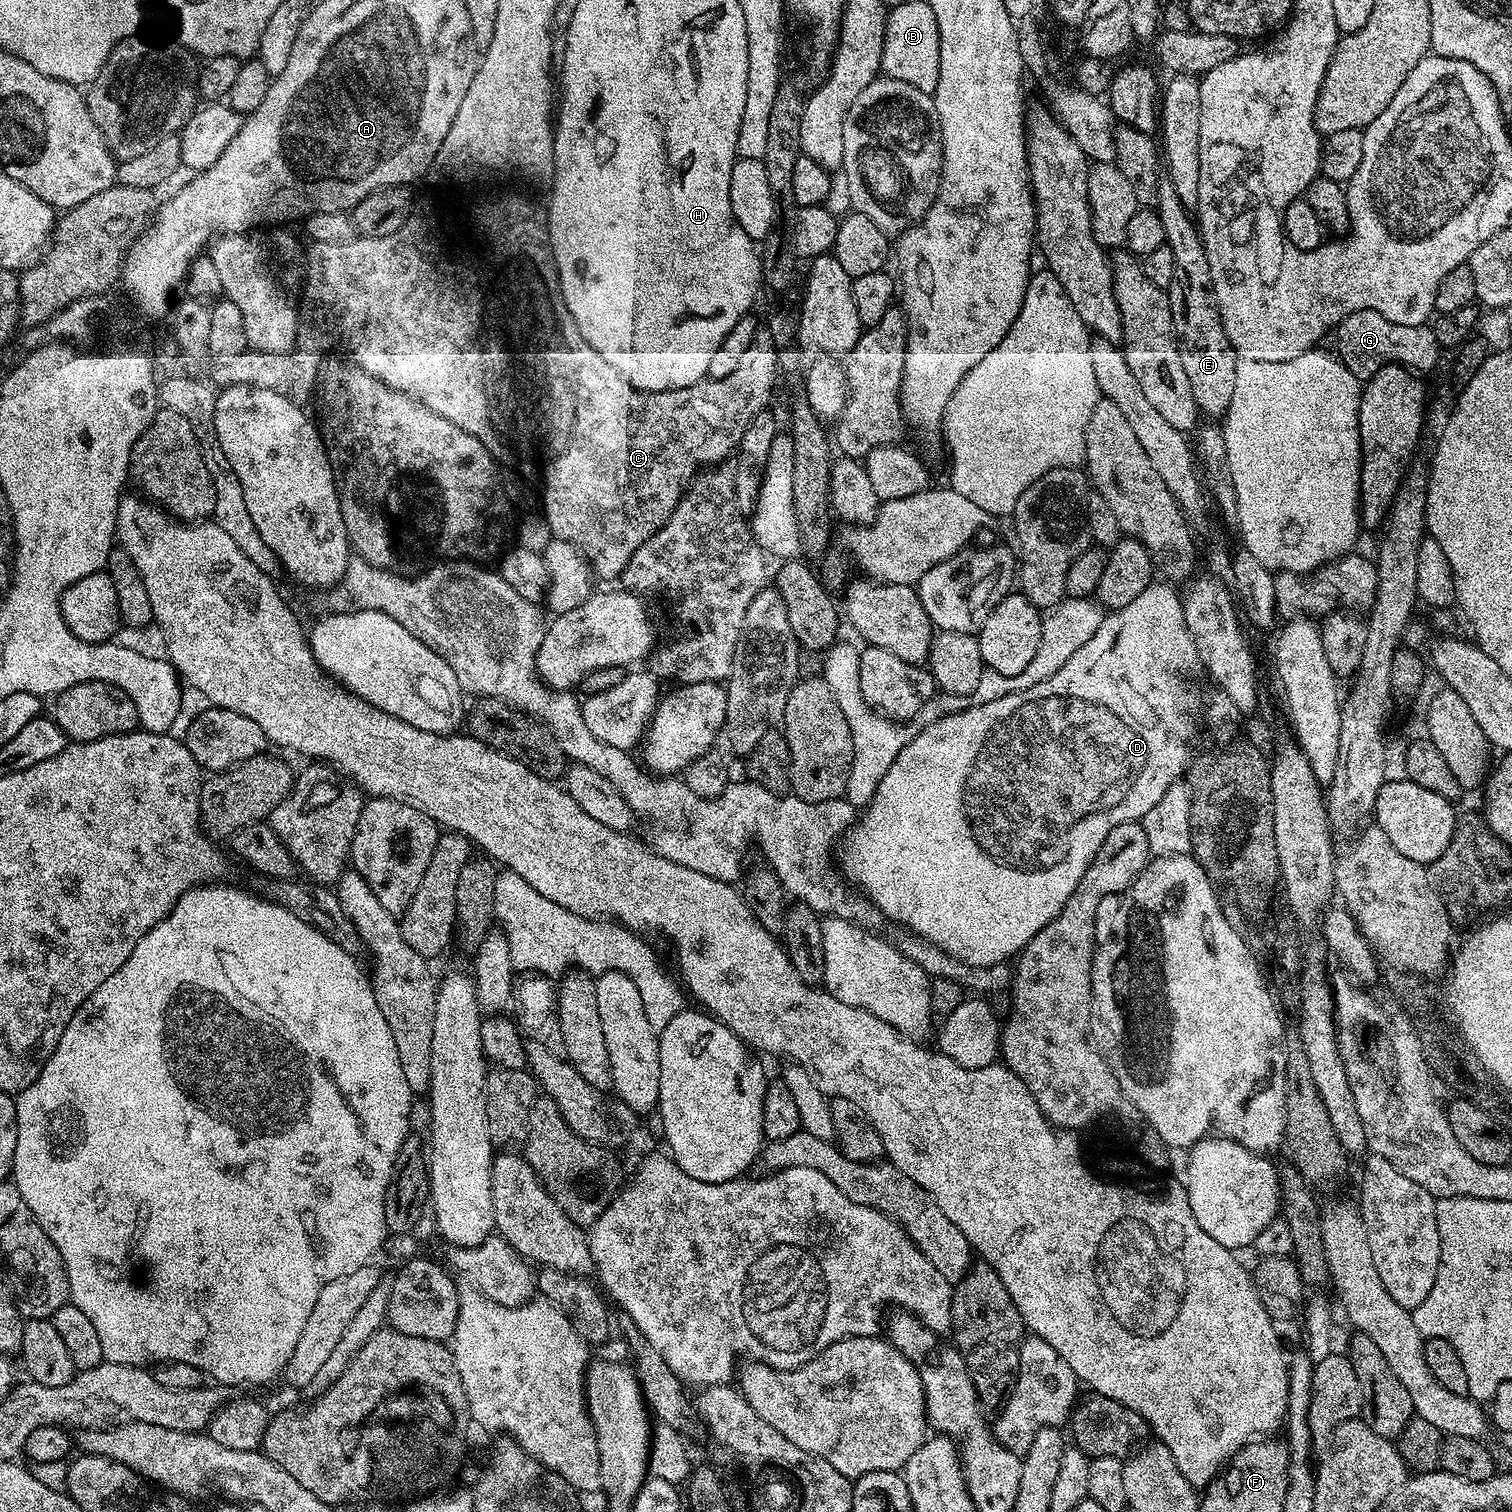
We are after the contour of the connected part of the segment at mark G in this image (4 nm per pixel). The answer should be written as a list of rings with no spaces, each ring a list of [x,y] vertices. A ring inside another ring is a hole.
[[[1358,310],[1350,314],[1334,329],[1336,348],[1340,360],[1361,382],[1367,382],[1387,364],[1398,364],[1416,374],[1425,374],[1440,360],[1442,349],[1428,324],[1398,326],[1374,310]]]

